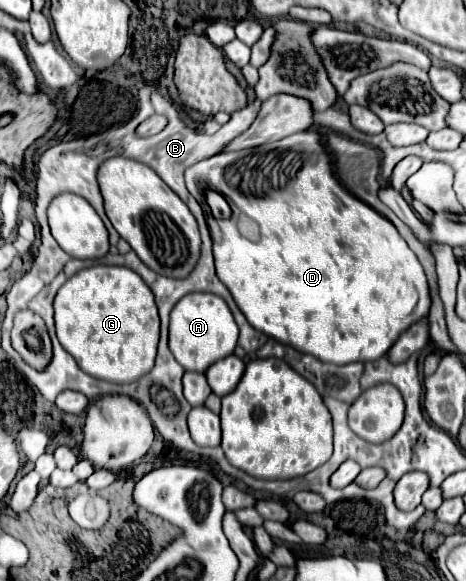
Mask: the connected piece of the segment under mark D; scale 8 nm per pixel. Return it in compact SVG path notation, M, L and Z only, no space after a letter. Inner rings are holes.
M301 131L295 135L289 135L281 141L277 141L277 147L273 145L261 145L261 147L253 147L253 149L243 149L243 151L235 151L235 153L219 153L213 155L209 159L203 159L195 165L191 165L185 171L185 181L187 181L187 189L189 193L201 203L201 207L205 209L205 193L207 189L215 189L219 191L229 207L233 209L233 215L229 219L213 219L209 217L209 229L211 229L211 237L213 237L213 255L215 255L215 267L217 267L217 277L223 281L223 285L231 291L235 303L239 303L239 309L243 311L243 315L247 317L247 321L261 333L295 347L297 351L309 353L321 361L327 363L365 363L365 361L375 361L379 357L383 357L387 353L387 349L397 341L397 337L407 331L411 325L419 323L421 319L425 319L429 315L431 309L431 295L429 295L429 283L427 283L427 275L423 265L419 263L417 255L409 249L409 245L401 239L399 231L379 213L375 213L375 209L363 205L363 201L359 201L357 197L353 197L347 189L341 187L341 183L333 177L331 173L331 165L329 165L329 155L321 145L321 135L317 131ZM241 215L249 215L249 219L257 221L259 225L259 241L249 241L245 239L239 229L239 217Z

